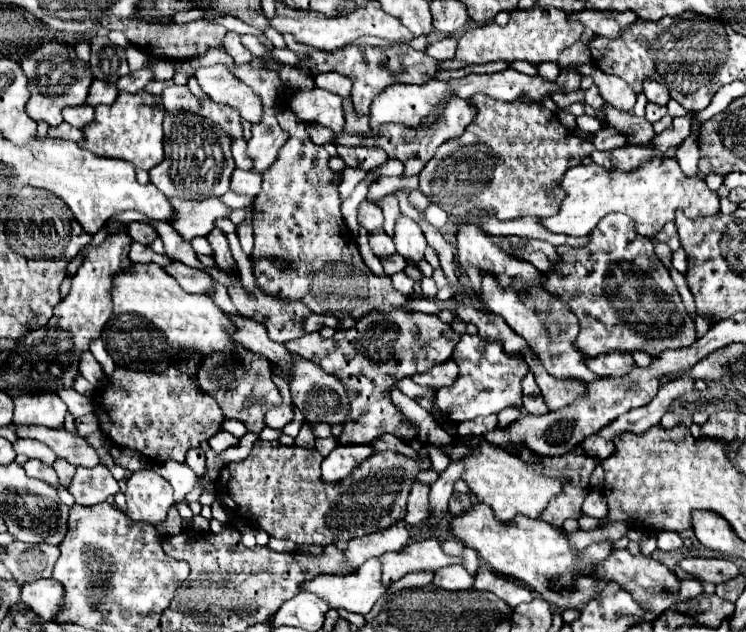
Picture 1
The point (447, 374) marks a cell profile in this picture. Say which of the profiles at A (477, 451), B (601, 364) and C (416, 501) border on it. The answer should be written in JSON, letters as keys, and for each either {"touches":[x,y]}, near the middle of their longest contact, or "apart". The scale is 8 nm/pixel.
{"A":"apart","B":"apart","C":"apart"}

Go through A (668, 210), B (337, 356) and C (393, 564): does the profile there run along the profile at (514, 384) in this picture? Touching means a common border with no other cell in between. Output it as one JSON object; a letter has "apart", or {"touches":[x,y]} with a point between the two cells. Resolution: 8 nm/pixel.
{"A":"apart","B":{"touches":[455,345]},"C":"apart"}

